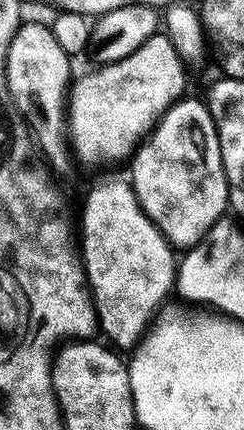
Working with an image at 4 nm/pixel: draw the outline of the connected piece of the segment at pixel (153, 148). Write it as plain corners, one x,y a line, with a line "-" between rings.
191,96
174,102
164,114
160,115
150,133
137,145
131,155
132,175
130,181
140,206
146,216
173,247
191,248
206,236
215,222
225,217
228,205
228,185
222,168
222,152
218,144
218,132
207,105

